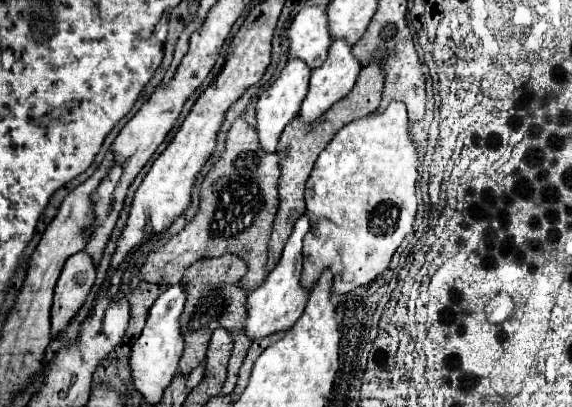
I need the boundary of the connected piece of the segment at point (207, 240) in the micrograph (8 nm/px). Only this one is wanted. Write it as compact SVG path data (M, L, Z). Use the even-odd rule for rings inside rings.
M238 117L228 131L224 153L200 185L198 213L176 237L146 257L140 279L154 285L176 285L194 261L232 253L248 267L246 275L240 279L240 287L244 291L258 289L268 275L264 269L266 245L278 211L278 161L280 157L276 153L262 151L256 129L252 129L244 117Z

